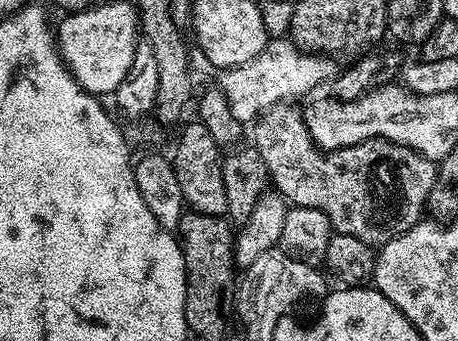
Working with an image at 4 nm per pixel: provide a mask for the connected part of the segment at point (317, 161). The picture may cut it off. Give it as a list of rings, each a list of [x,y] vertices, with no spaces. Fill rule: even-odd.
[[[296,104],[271,106],[256,119],[254,129],[256,131],[253,132],[251,141],[265,162],[271,185],[292,206],[316,208],[319,212],[324,212],[335,233],[358,236],[358,240],[366,245],[379,248],[421,221],[423,214],[420,213],[428,206],[438,166],[433,159],[422,156],[417,150],[411,150],[397,142],[388,142],[384,138],[370,138],[366,142],[325,152],[313,144],[301,107]]]

